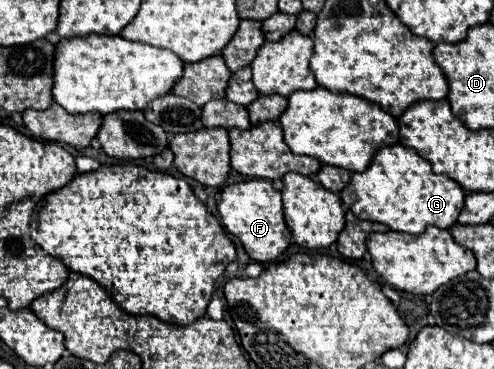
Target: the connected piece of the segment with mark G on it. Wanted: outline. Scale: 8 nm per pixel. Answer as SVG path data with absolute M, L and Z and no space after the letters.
M401 144L379 148L369 168L351 176L343 194L349 192L357 194L357 200L349 202L349 208L357 218L381 222L395 232L407 234L421 234L427 226L453 226L465 200L465 192L455 180L435 174L427 160Z

